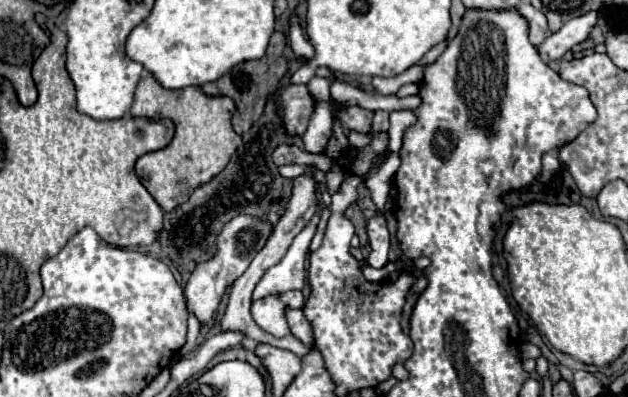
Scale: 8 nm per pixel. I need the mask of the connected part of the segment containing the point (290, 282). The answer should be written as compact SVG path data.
M316 211L314 217L308 221L308 225L298 233L298 237L294 239L294 243L290 245L290 249L286 251L282 261L264 273L264 277L260 279L260 283L254 289L254 295L252 295L254 299L262 299L266 295L286 293L286 291L304 287L304 283L306 283L304 261L308 255L310 241L316 235L318 223L320 223L320 211Z

